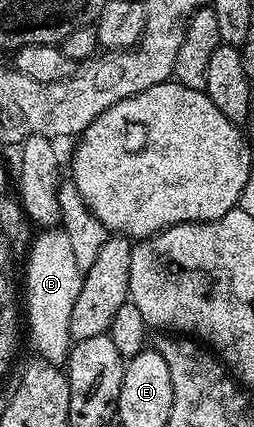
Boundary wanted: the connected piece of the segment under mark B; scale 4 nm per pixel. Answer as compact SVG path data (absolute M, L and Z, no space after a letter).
M45 228L40 231L41 234L32 239L31 245L27 251L27 257L29 257L29 263L25 266L25 308L23 304L23 310L29 313L29 338L33 341L33 346L38 350L40 357L44 361L51 362L54 364L61 364L66 361L69 357L69 352L71 349L71 335L69 329L71 328L71 308L75 308L75 299L79 297L79 288L81 287L81 280L83 277L83 272L79 268L79 264L75 264L75 252L71 249L71 240L67 240L64 230L60 228Z

